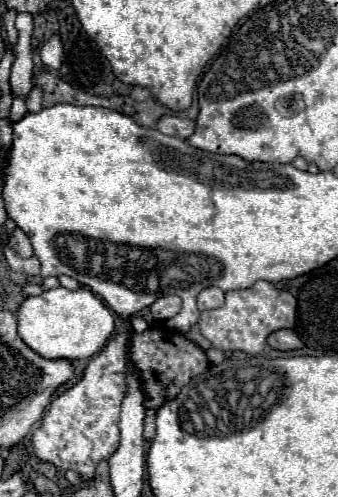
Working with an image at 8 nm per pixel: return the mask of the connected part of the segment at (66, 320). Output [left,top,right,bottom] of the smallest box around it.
[17,286,115,360]

